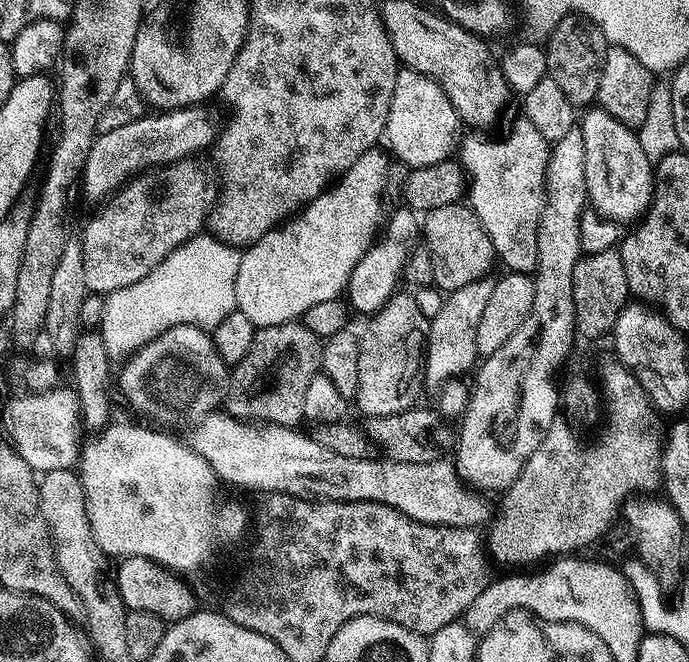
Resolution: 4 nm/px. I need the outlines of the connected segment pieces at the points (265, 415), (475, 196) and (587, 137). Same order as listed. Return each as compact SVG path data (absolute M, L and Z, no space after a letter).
M303 322L257 328L242 362L231 365L226 380L227 411L249 422L299 425L304 420L302 405L310 378L320 372L321 343Z
M517 120L505 140L468 140L465 144L463 141L458 148L458 160L470 181L466 196L472 213L482 222L495 259L499 263L501 260L509 272L532 274L538 262L536 230L544 205L544 174L550 141L542 138L528 120Z
M599 106L589 107L579 117L578 130L582 134L582 150L586 150L586 190L591 211L615 222L639 221L647 212L648 207L652 205L654 187L654 164L648 159L646 150L642 150L639 135Z

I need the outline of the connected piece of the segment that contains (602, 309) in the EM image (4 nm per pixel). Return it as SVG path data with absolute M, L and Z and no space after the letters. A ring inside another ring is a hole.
M615 247L598 254L581 255L580 261L574 266L574 314L576 331L583 339L584 336L588 340L607 337L629 300L626 266L622 266L622 258Z

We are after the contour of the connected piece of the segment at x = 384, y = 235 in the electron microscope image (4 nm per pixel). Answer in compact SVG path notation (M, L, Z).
M396 206L391 209L392 213L387 213L386 219L382 224L382 231L379 233L378 239L369 248L368 253L364 255L358 262L358 266L352 271L352 277L348 279L348 287L346 289L346 299L353 309L356 308L360 312L368 312L374 314L384 305L391 296L397 291L398 285L402 280L402 271L405 261L412 255L417 247L418 241L422 236L422 220L416 212L407 206Z

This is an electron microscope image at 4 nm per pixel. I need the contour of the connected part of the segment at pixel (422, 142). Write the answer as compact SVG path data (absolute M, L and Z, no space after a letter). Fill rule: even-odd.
M401 67L397 71L384 136L391 155L399 163L414 169L449 159L458 144L456 131L459 128L462 128L461 118L438 82L426 74L418 74L412 68Z

